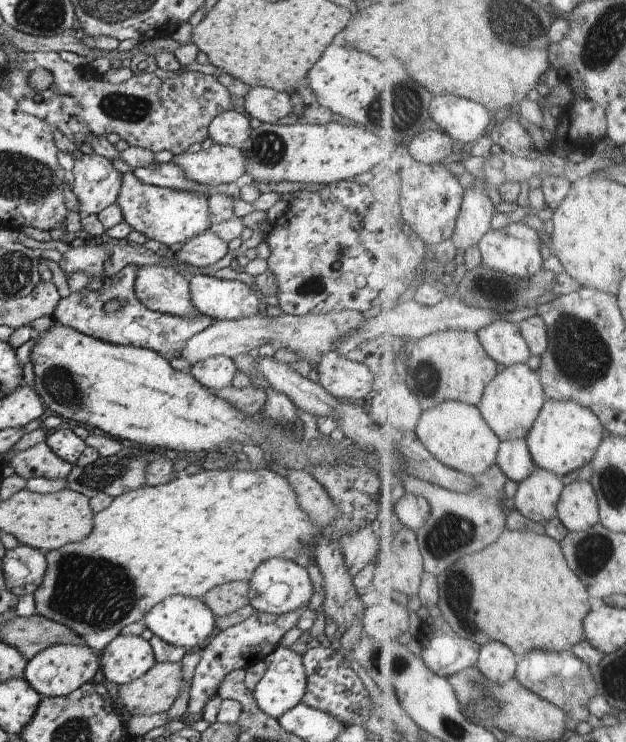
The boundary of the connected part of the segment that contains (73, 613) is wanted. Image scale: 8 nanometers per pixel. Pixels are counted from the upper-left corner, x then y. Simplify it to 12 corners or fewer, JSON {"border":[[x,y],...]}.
{"border":[[267,468],[114,497],[36,613],[99,654],[170,596],[317,560]]}

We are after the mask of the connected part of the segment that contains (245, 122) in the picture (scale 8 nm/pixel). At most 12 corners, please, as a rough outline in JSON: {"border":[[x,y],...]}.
{"border":[[240,109],[210,122],[216,145],[242,147],[255,123]]}

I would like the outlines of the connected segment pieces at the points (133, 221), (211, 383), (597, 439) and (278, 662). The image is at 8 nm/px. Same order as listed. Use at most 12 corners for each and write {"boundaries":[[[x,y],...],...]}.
{"boundaries":[[[122,174],[124,223],[175,249],[210,230],[204,194]],[[218,356],[196,362],[189,372],[213,391],[232,385],[238,371]],[[549,399],[528,441],[536,463],[562,476],[591,464],[603,419]],[[278,648],[253,696],[278,719],[302,703],[303,659]]]}

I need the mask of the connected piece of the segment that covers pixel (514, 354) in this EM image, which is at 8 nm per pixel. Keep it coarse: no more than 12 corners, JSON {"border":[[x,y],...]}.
{"border":[[498,320],[479,334],[507,367],[535,356],[518,322]]}

